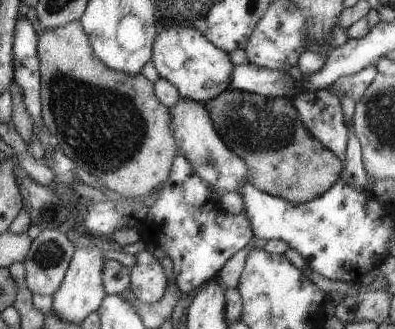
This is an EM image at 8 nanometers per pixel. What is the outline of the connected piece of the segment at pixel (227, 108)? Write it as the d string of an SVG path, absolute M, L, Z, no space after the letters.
M227 88L215 99L201 104L208 110L221 140L247 165L246 182L260 189L262 193L299 204L321 196L339 179L337 174L341 172L341 162L304 128L304 123L293 106L292 98L265 98L255 93Z

